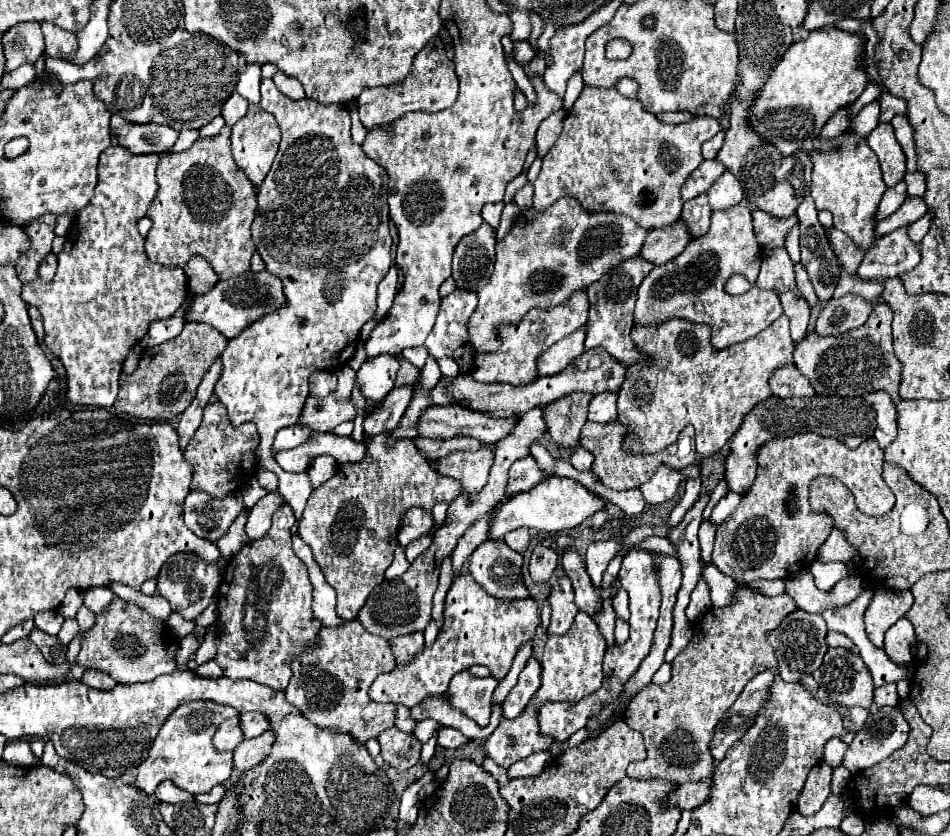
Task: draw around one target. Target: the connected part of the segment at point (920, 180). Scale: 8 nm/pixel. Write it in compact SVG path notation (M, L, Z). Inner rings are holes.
M919 170L917 172L907 172L905 182L907 182L907 194L909 196L923 196L923 192L925 192L925 174L919 174Z

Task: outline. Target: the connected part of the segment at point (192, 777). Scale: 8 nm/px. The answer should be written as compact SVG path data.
M193 700L187 704L181 704L163 724L157 738L153 740L153 746L149 750L147 760L141 762L139 774L137 774L137 788L141 788L147 794L153 794L157 784L163 780L171 780L177 788L187 790L191 794L209 792L211 786L225 782L233 768L233 754L231 752L215 752L211 738L221 722L225 722L231 716L237 716L239 712L233 706L223 706L211 700Z

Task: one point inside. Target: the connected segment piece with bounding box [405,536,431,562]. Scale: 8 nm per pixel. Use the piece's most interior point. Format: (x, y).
(415, 548)

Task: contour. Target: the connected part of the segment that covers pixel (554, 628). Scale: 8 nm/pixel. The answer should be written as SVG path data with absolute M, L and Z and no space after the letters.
M561 576L557 580L557 584L551 588L549 602L551 602L553 612L551 612L551 622L549 622L547 632L549 634L565 634L571 628L575 614L579 612L573 602L573 586L567 576Z

